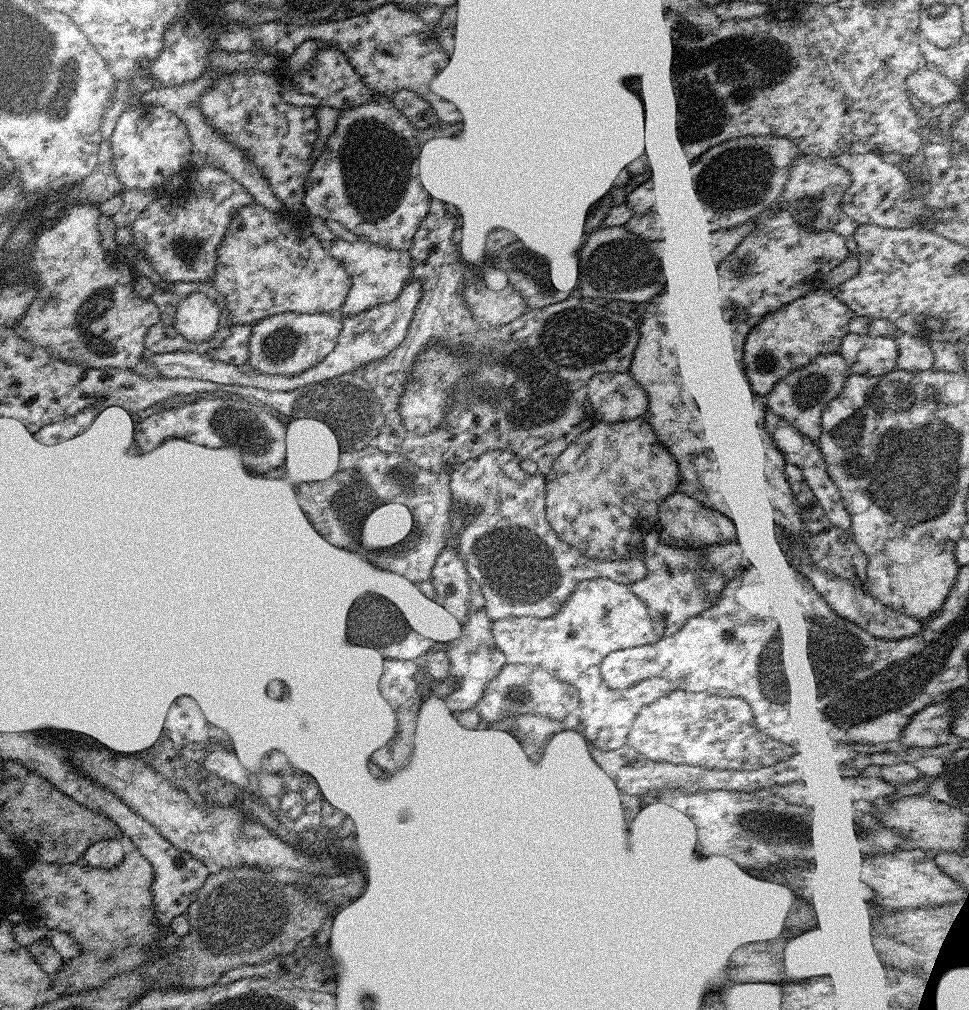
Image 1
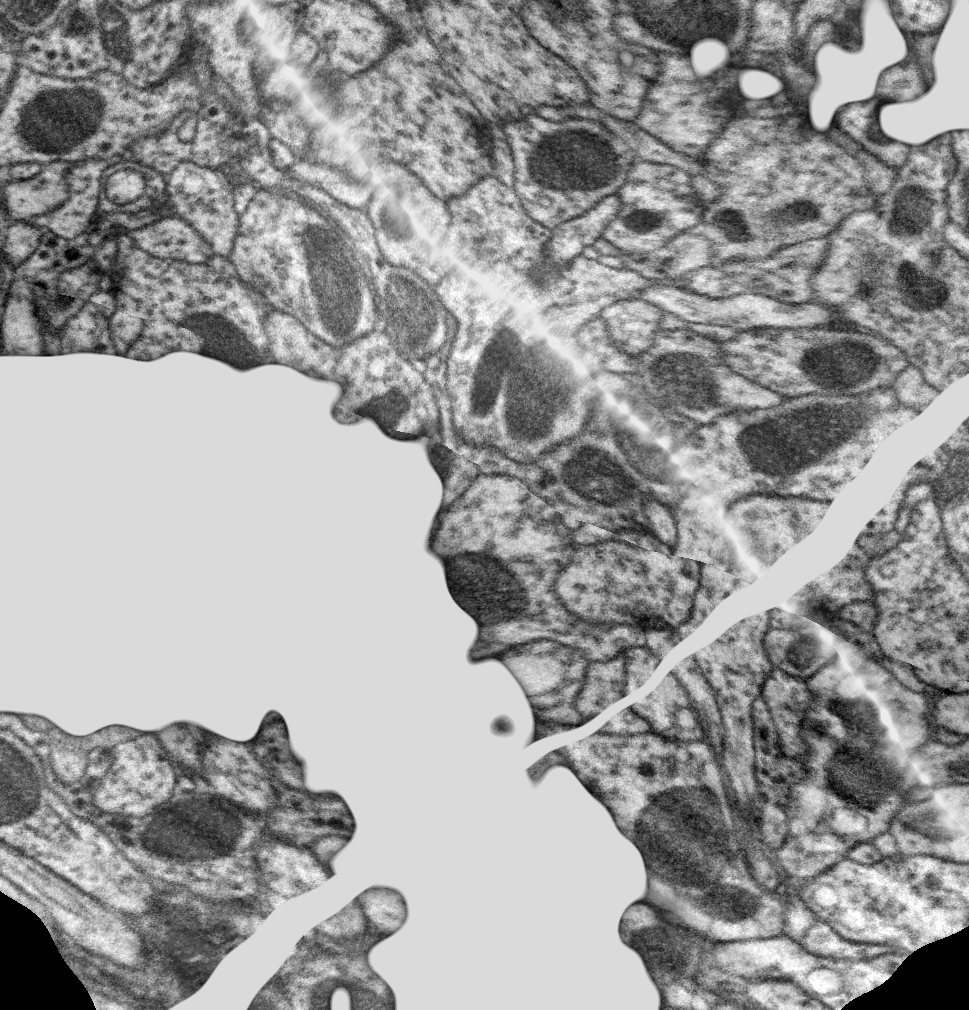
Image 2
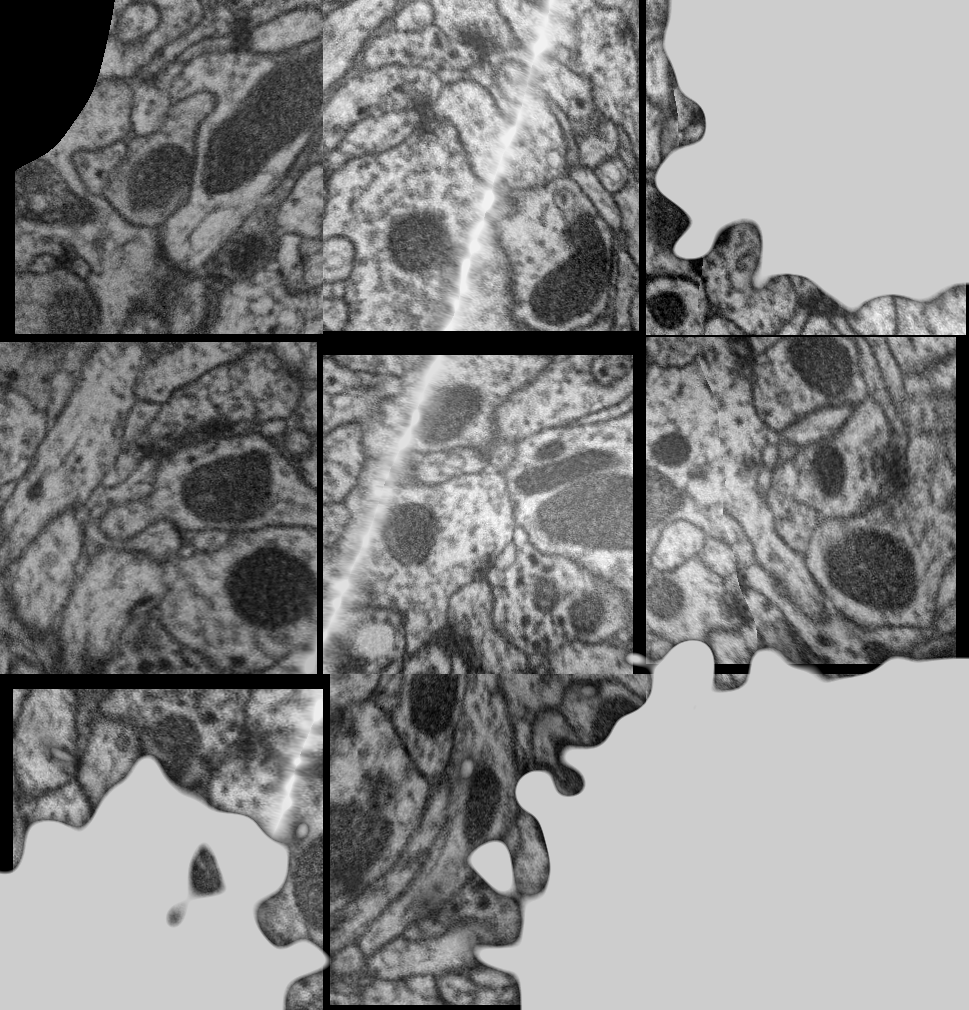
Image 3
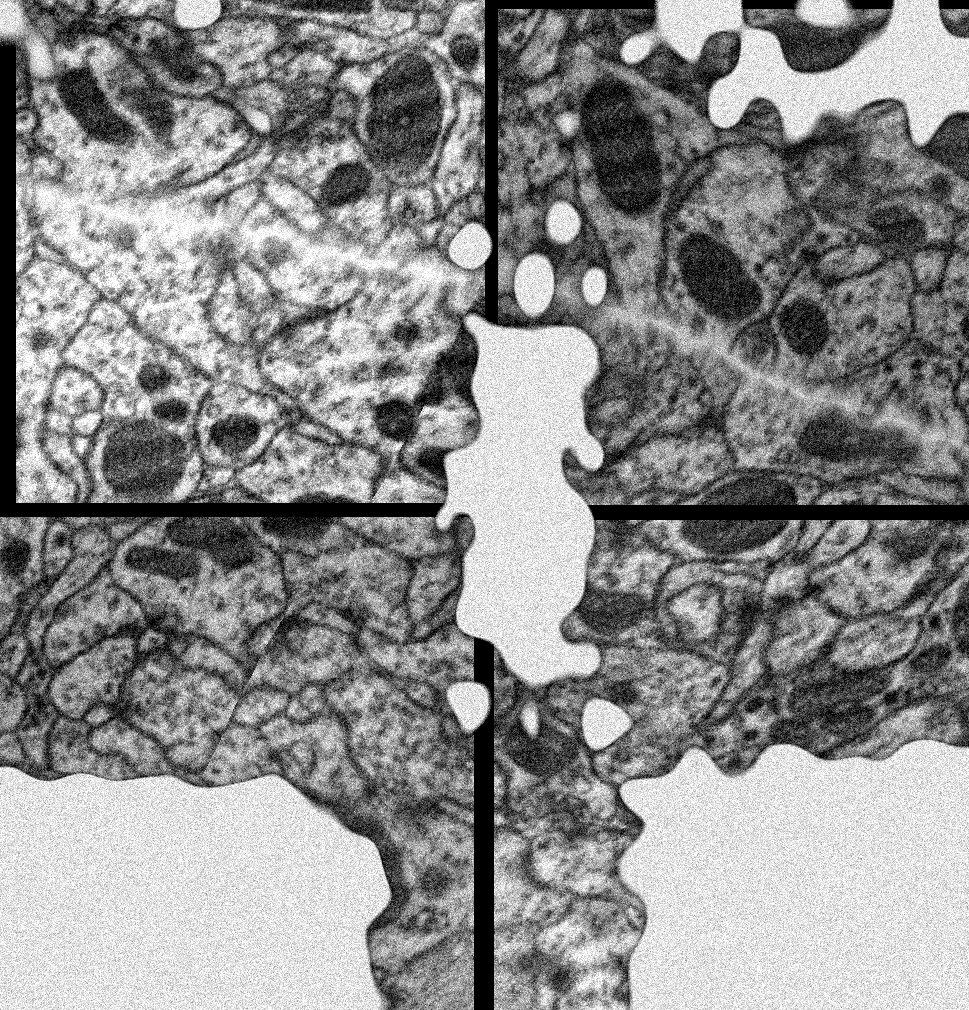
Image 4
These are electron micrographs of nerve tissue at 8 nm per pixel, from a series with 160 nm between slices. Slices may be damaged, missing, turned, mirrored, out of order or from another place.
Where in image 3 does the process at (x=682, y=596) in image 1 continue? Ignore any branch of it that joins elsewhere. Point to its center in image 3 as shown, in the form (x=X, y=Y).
(x=390, y=681)

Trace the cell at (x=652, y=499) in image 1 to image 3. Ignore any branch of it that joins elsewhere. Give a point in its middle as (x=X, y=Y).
(x=469, y=613)

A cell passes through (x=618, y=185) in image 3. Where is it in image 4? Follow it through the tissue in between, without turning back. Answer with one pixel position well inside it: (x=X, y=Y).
(x=89, y=540)

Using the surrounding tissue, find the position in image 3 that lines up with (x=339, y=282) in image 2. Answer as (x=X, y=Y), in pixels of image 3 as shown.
(x=581, y=289)

